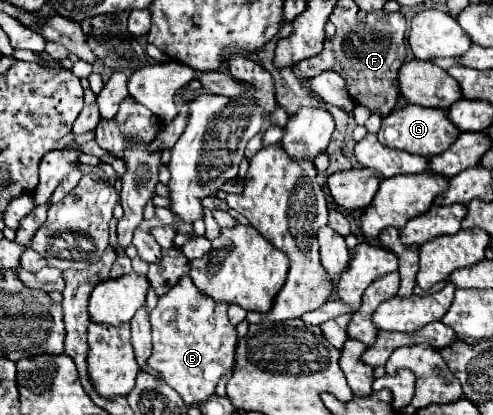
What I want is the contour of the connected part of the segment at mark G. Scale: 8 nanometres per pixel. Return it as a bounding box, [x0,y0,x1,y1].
[378,106,460,158]

